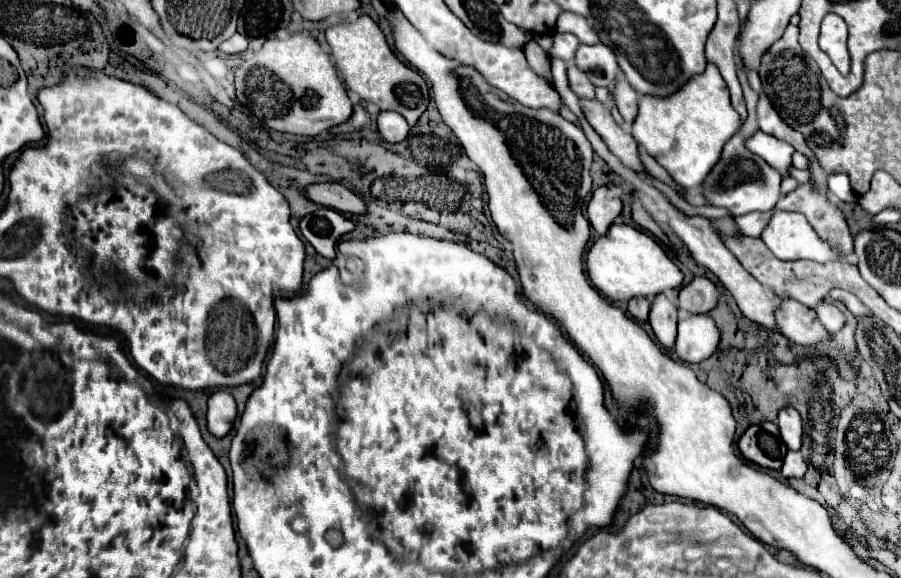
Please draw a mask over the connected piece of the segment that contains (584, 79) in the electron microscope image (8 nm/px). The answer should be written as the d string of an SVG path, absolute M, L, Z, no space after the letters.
M571 65L571 67L569 67L569 79L571 79L573 91L575 91L579 97L595 97L595 87L593 87L593 83L589 81L589 77L587 77L585 71L581 71L579 67Z

